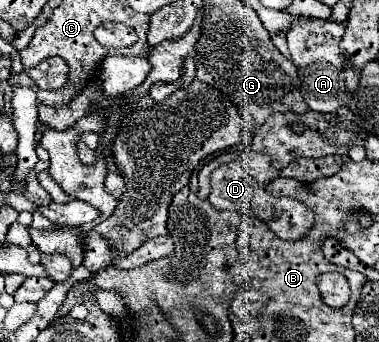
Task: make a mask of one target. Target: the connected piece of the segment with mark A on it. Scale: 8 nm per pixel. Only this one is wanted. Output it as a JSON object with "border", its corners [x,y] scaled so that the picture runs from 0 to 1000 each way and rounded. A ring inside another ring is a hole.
{"border":[[[781,53],[770,88],[760,94],[765,175],[792,211],[797,281],[807,304],[834,327],[887,327],[897,310],[913,310],[950,234],[950,222],[934,216],[934,199],[897,170],[892,129],[902,94],[908,76],[892,64],[828,58],[828,53]]]}

